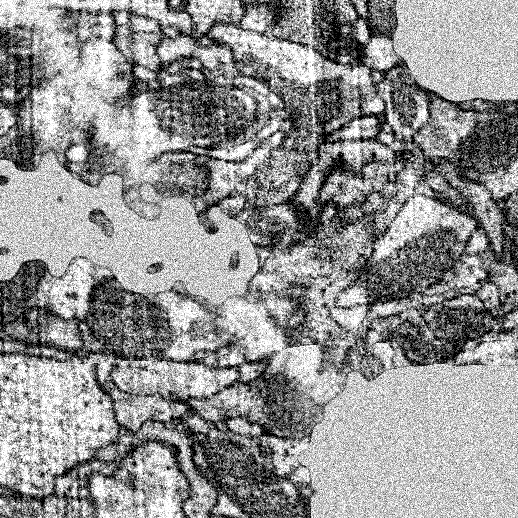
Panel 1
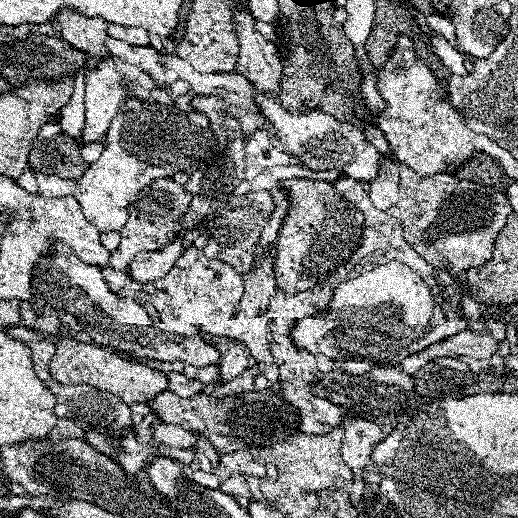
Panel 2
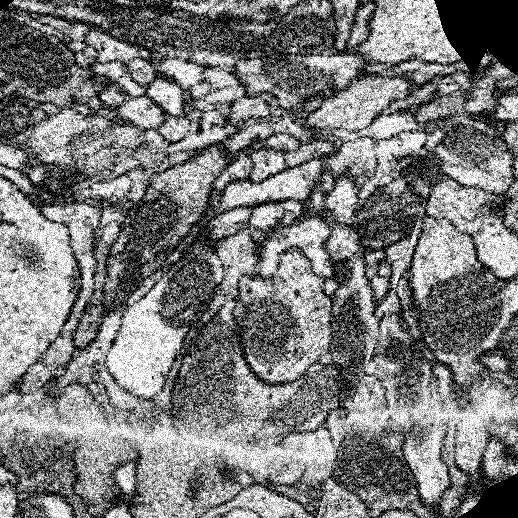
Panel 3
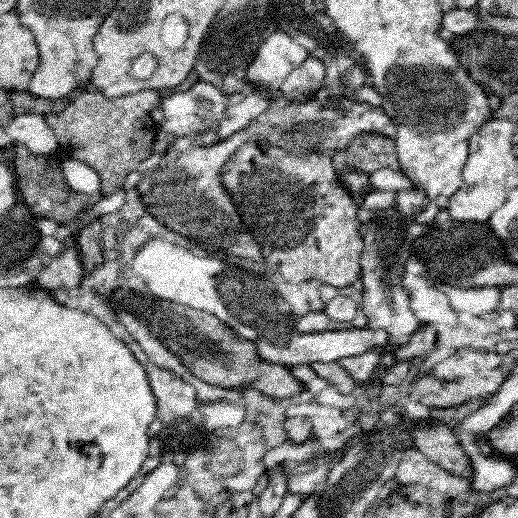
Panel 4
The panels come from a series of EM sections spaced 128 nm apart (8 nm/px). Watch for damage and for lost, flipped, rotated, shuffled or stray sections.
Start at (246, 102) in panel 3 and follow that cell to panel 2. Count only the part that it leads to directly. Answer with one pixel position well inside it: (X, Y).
(175, 436)

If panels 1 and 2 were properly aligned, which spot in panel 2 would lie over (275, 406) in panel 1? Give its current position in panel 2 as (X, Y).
(214, 416)

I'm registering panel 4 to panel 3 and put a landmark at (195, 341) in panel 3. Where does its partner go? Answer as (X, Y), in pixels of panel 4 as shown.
(210, 239)

